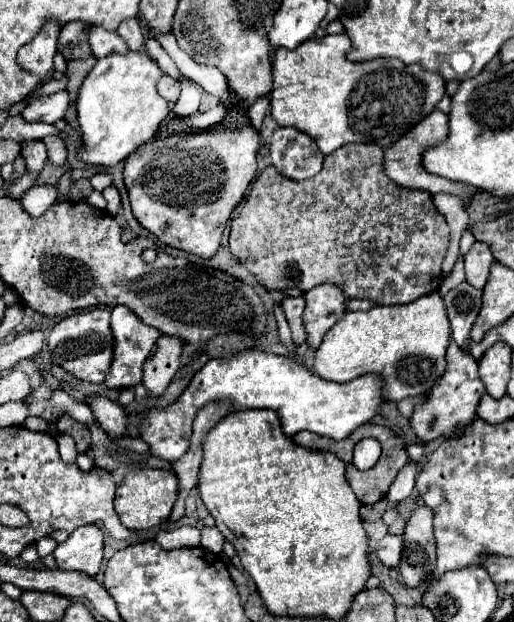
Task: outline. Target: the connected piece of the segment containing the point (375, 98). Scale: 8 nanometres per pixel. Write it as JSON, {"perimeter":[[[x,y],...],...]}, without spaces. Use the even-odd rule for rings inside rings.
{"perimeter":[[[347,34],[309,38],[295,50],[277,48],[273,56],[273,92],[271,92],[271,116],[279,126],[293,126],[311,136],[321,152],[327,156],[347,142],[367,142],[381,148],[393,144],[397,136],[403,136],[417,120],[423,120],[435,110],[435,104],[445,94],[445,80],[437,72],[427,72],[419,64],[403,64],[395,58],[373,58],[365,62],[349,62],[345,52],[351,48]]]}

